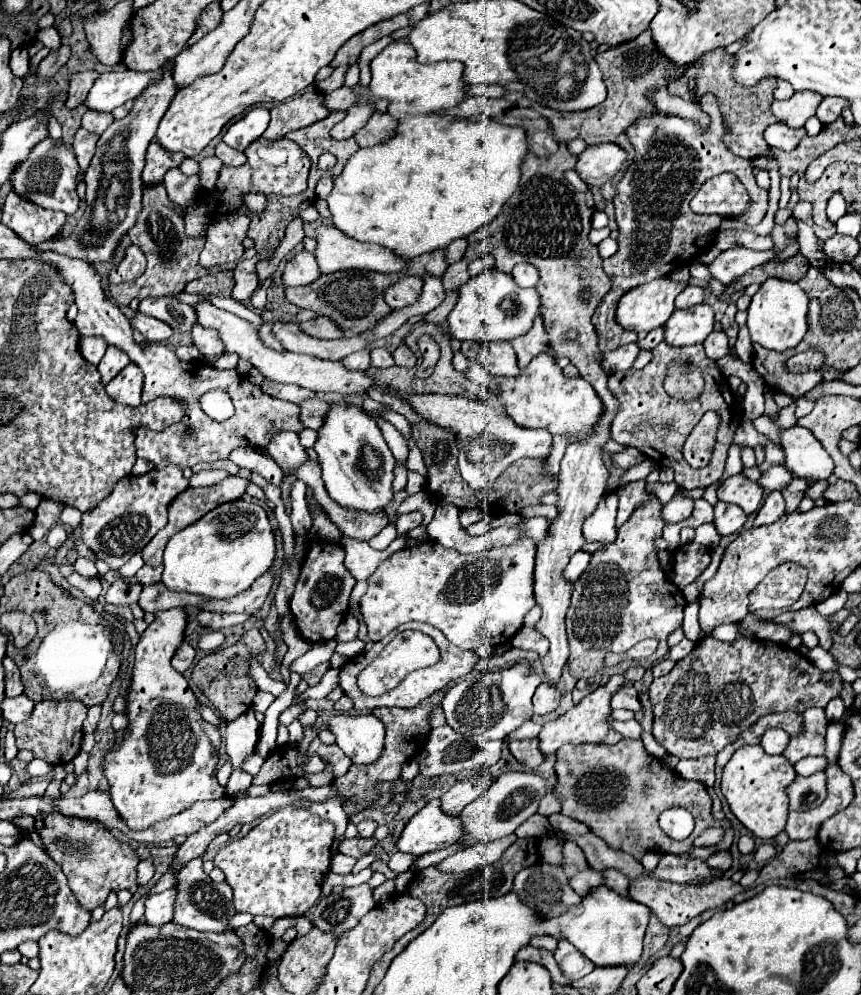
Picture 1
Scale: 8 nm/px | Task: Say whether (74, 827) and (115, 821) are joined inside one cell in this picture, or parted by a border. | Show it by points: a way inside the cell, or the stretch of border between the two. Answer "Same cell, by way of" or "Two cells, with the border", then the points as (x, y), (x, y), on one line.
Two cells, with the border (54, 809), (64, 815), (82, 818), (83, 820), (99, 821), (110, 829)

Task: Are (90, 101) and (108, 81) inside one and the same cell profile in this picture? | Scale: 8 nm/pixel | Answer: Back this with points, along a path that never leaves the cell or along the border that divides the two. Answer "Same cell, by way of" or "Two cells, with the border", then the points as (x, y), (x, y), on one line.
Same cell, by way of (99, 91)

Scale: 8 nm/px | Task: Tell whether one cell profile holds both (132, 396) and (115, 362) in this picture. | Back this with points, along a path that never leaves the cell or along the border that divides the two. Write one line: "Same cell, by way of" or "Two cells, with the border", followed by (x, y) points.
Two cells, with the border (105, 387), (130, 363)

